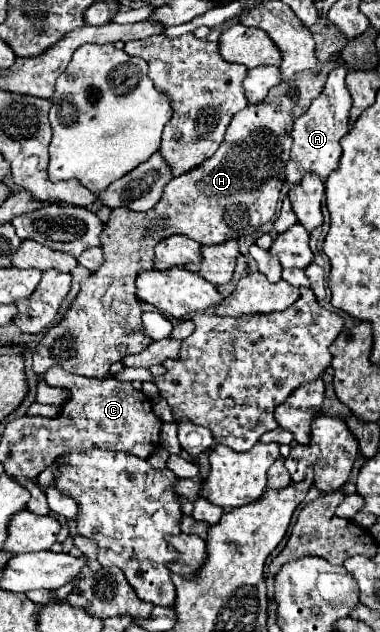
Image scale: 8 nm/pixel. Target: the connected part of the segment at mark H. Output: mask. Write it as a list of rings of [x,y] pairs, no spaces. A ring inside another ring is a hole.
[[[331,57],[327,69],[319,73],[299,73],[295,81],[281,81],[257,105],[239,111],[213,157],[199,167],[167,183],[163,199],[151,211],[129,211],[117,207],[101,233],[105,261],[89,279],[81,281],[81,291],[59,325],[51,327],[33,351],[33,371],[45,375],[51,367],[61,367],[73,375],[105,379],[115,361],[143,351],[151,339],[141,327],[141,307],[135,295],[139,271],[154,269],[154,249],[161,239],[185,235],[199,245],[219,245],[227,239],[253,235],[269,223],[277,209],[277,199],[285,183],[285,167],[291,153],[291,127],[311,101],[323,91],[327,73],[341,63]]]

